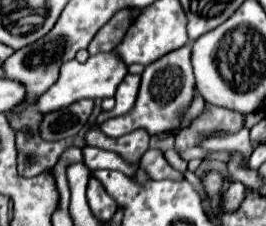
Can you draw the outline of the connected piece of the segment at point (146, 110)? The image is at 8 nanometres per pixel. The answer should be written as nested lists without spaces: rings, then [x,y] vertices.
[[[190,45],[180,47],[178,51],[170,51],[162,59],[150,63],[142,73],[140,95],[134,105],[134,111],[104,121],[100,125],[100,129],[108,137],[122,137],[140,127],[148,129],[150,135],[178,127],[178,113],[182,107],[190,105],[192,95],[194,95],[194,71],[192,71],[192,63],[190,63],[190,49],[192,49]]]

